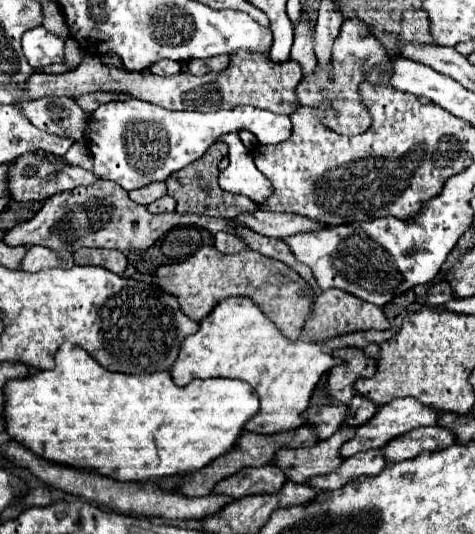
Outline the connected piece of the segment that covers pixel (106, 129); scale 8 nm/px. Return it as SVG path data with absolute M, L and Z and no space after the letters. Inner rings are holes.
M131 98L105 103L89 119L93 173L99 179L119 183L123 189L139 189L153 181L165 181L171 173L197 161L219 135L229 131L251 131L261 145L277 145L291 137L287 115L261 111L255 107L235 107L229 111L167 111L146 101ZM138 103L138 104L137 104Z

